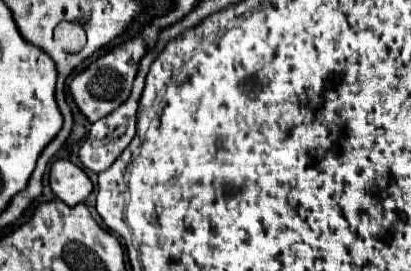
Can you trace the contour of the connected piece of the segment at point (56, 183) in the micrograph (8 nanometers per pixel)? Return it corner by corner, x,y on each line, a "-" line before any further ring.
60,159
52,165
50,187
52,187
54,195
70,207
84,203
86,197
94,189
88,175
80,167
76,167
74,163
70,163
66,159

